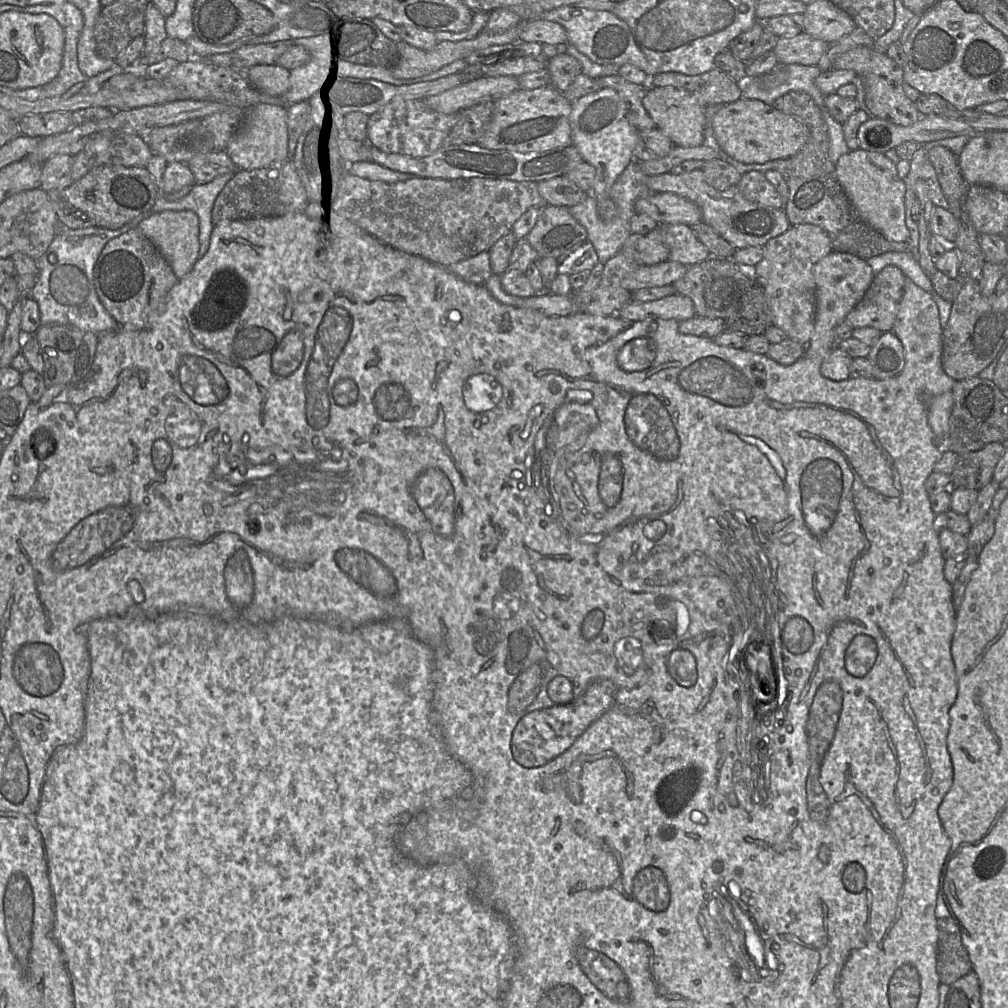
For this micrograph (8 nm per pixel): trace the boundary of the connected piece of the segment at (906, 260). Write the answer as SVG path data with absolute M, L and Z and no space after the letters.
M887 252L879 256L869 258L866 261L871 267L874 276L886 266L896 266L906 277L910 278L925 292L930 294L934 292L930 278L924 274L920 265L910 252Z

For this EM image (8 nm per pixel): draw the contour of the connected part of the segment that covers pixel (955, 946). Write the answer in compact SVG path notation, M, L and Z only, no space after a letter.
M952 916L937 919L937 928L937 973L941 983L951 985L972 971L972 963L962 944L960 928Z

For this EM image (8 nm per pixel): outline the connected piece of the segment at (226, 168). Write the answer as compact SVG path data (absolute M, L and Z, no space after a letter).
M198 153L187 162L193 173L195 184L205 184L221 174L235 173L238 169L227 153Z

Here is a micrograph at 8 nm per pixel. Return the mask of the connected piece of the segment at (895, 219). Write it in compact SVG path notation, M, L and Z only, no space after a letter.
M857 149L842 155L835 166L837 179L857 215L880 232L887 240L908 242L910 232L905 223L906 187L904 181L897 174L896 165L885 154Z

